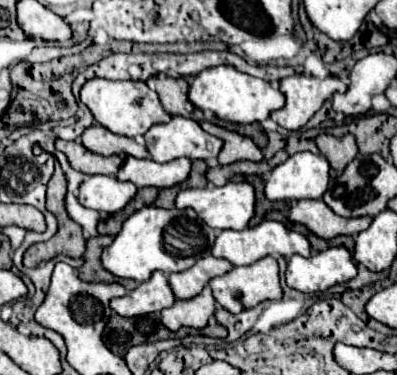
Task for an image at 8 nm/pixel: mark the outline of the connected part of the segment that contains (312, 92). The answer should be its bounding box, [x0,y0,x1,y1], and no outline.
[270,75,346,131]

